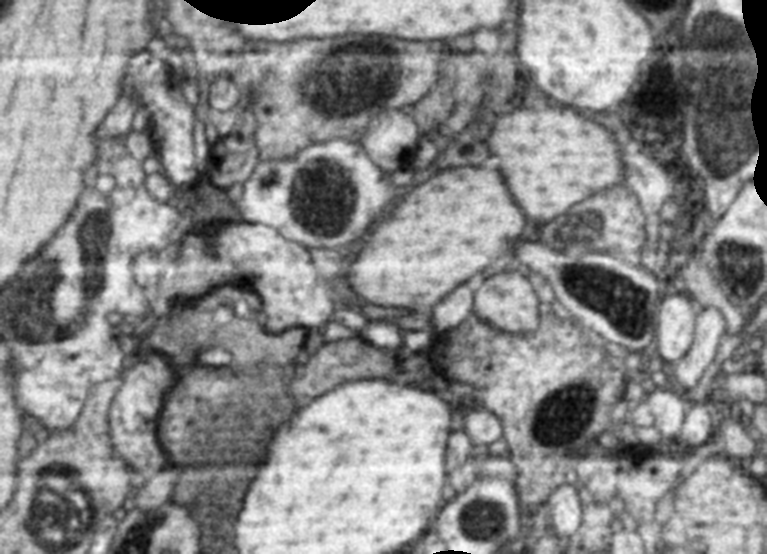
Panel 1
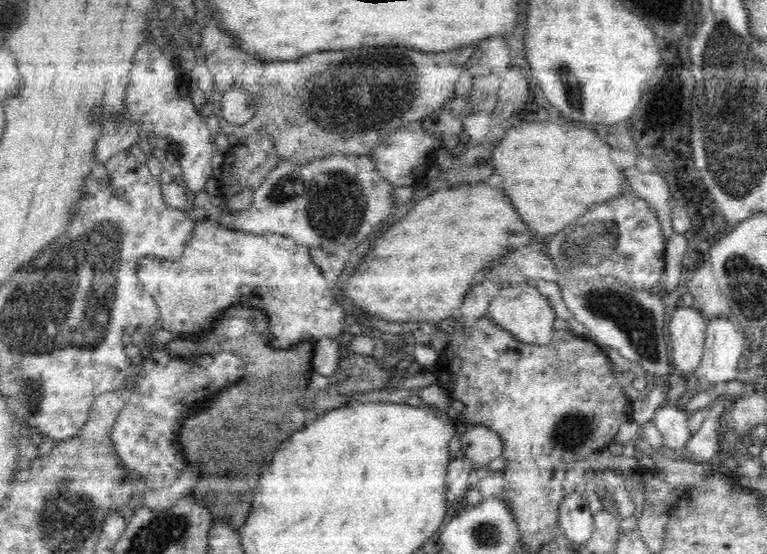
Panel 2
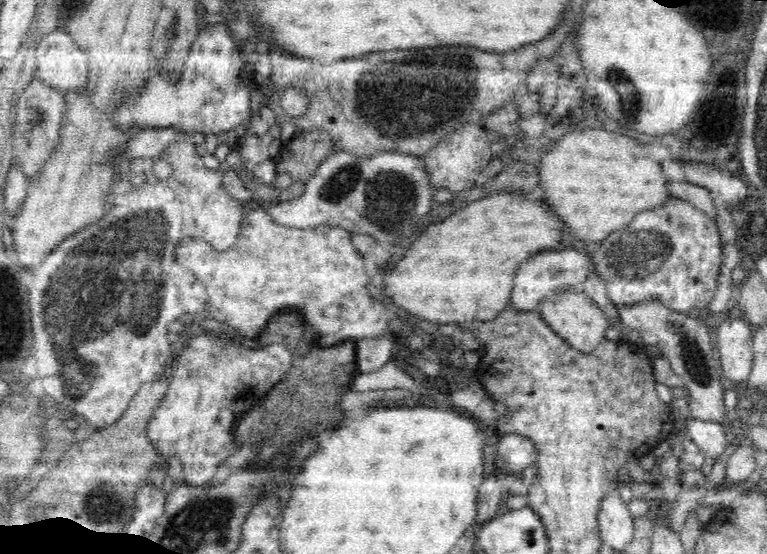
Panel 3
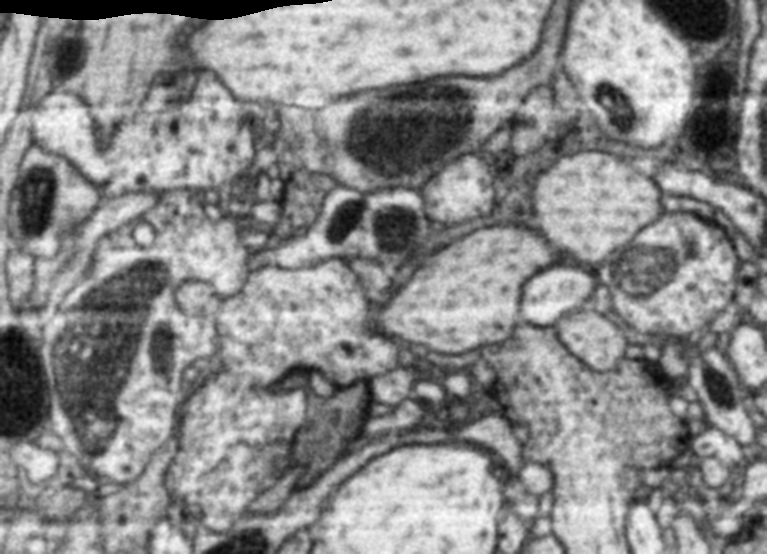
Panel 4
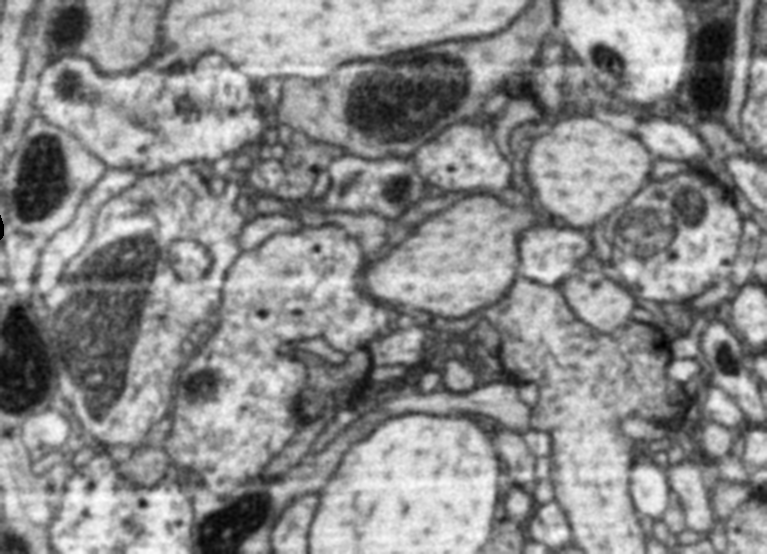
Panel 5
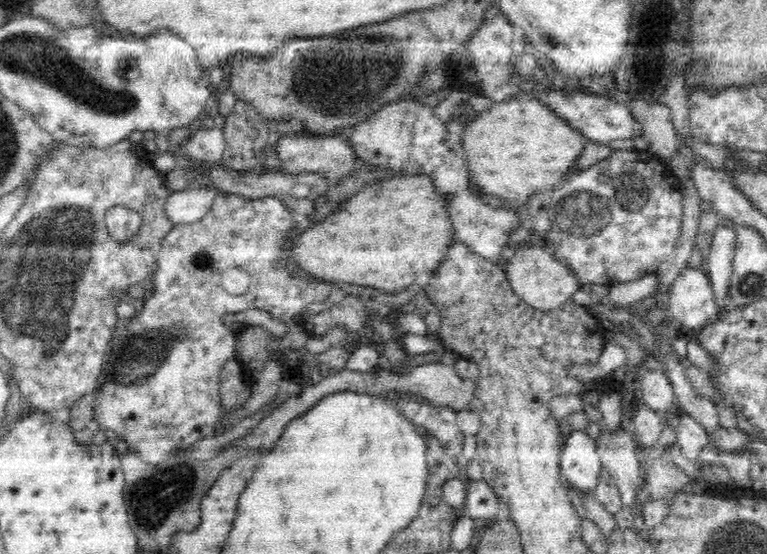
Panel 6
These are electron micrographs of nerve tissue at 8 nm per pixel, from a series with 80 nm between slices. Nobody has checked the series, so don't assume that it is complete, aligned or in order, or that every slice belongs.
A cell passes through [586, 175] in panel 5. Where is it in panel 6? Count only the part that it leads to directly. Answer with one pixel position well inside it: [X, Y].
[520, 146]

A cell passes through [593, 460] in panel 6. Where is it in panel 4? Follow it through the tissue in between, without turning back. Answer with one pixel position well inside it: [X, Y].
[646, 538]

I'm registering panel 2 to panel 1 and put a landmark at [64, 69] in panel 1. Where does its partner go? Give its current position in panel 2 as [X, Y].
[79, 79]

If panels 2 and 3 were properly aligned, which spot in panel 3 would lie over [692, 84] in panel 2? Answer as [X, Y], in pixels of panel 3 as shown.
[752, 103]

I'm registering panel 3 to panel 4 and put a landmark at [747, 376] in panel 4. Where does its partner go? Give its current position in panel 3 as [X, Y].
[731, 363]

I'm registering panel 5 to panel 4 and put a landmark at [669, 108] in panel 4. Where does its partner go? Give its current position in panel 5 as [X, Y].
[671, 73]

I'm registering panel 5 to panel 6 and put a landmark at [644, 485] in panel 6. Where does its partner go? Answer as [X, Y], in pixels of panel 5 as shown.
[711, 499]

